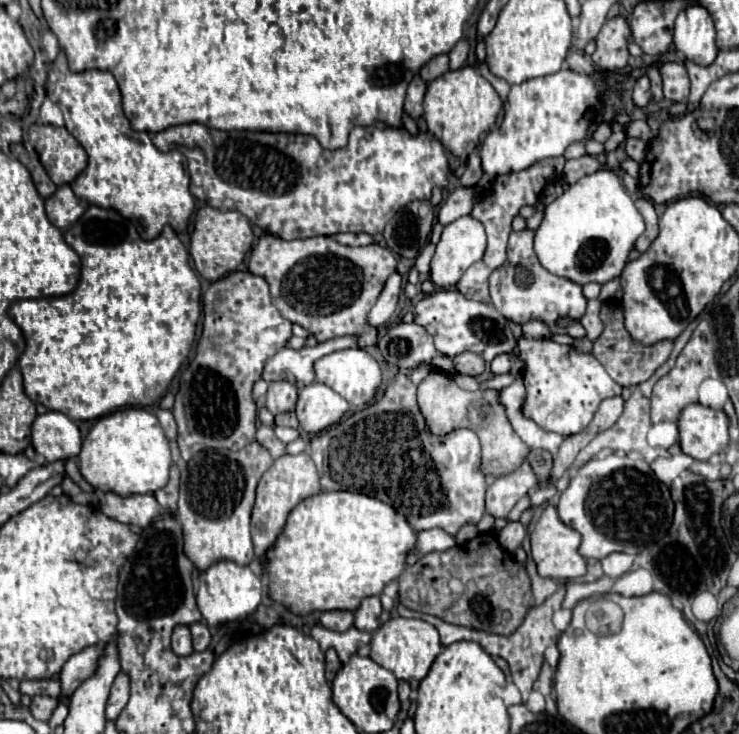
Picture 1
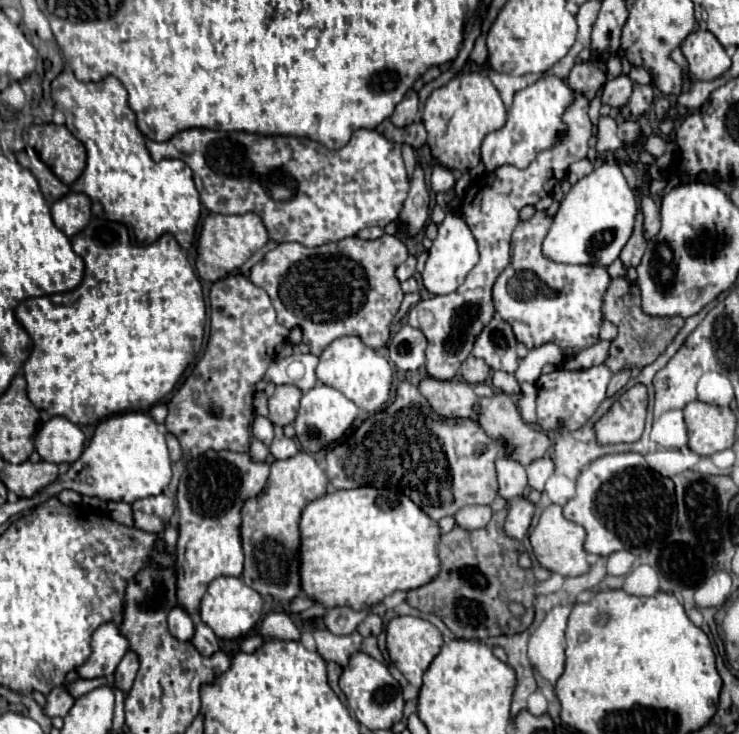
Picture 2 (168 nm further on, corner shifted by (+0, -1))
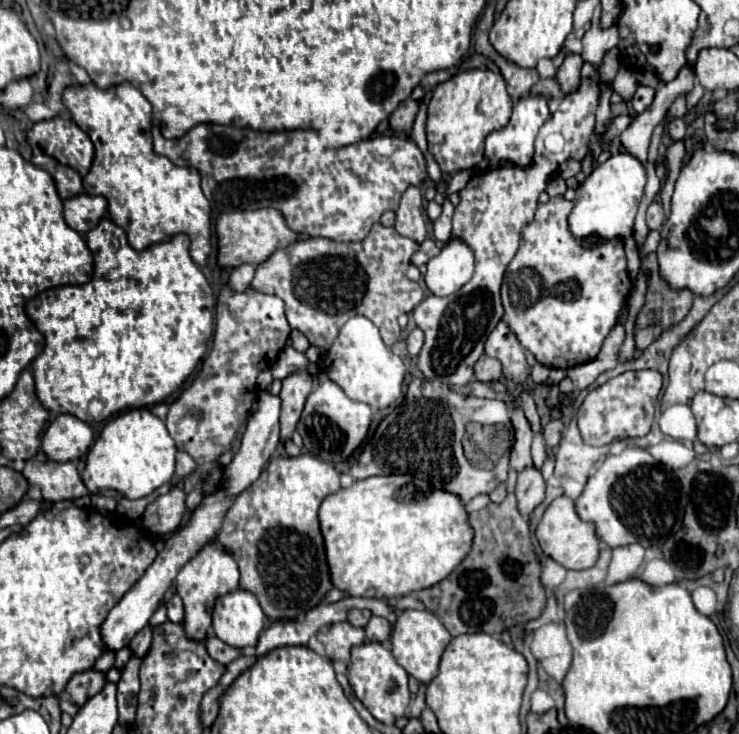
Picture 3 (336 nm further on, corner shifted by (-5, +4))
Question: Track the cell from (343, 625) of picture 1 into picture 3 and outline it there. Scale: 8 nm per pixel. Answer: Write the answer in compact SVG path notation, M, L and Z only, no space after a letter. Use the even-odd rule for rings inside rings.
M353 609L353 611L349 611L349 617L347 617L347 621L351 623L351 625L355 625L355 627L365 627L367 625L367 621L371 619L371 611L367 611L367 609Z

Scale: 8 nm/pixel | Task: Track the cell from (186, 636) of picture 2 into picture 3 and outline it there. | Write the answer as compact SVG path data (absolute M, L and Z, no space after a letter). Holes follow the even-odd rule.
M177 593L167 601L167 617L173 623L183 623L183 603Z

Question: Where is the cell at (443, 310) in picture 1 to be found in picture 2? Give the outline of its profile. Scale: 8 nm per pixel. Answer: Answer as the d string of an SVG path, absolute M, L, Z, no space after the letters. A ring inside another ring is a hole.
M494 316L488 326L474 340L472 356L482 358L492 370L506 370L514 372L518 368L518 354L516 354L516 338L508 322L500 316Z

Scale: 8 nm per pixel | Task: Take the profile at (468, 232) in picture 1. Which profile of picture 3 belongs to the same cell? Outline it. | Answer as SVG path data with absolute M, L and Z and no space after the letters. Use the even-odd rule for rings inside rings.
M451 239L437 257L427 263L425 283L427 289L437 297L447 297L459 291L473 277L475 259L471 249L459 239Z

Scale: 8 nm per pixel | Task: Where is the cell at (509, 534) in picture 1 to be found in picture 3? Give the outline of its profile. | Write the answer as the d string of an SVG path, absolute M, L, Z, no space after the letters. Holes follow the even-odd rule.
M525 467L517 477L515 495L519 501L519 511L529 517L529 513L543 501L545 497L545 479L541 475L541 469L537 467Z

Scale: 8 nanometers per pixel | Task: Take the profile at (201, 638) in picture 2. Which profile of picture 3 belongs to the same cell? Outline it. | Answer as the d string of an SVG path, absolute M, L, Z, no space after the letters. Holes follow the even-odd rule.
M215 635L207 637L205 641L205 647L207 647L207 653L221 665L229 665L233 659L237 659L243 651L241 649L235 649L235 647L229 647L227 643L219 641Z

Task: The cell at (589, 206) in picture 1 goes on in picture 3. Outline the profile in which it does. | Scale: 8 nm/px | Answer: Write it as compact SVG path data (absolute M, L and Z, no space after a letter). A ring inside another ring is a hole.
M627 151L611 155L605 163L595 167L593 173L581 185L579 191L581 199L575 201L575 209L571 211L569 217L571 233L575 233L575 237L579 239L585 239L591 233L599 233L605 239L631 235L635 213L645 193L645 183L647 183L647 169L637 157L633 157Z

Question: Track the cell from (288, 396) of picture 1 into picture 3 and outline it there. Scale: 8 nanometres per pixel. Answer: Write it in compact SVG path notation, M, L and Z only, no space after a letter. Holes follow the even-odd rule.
M295 371L283 381L283 389L281 389L281 399L283 399L283 407L281 407L281 443L291 439L293 431L295 431L295 425L301 417L305 399L311 393L311 389L313 389L311 377L305 371Z

